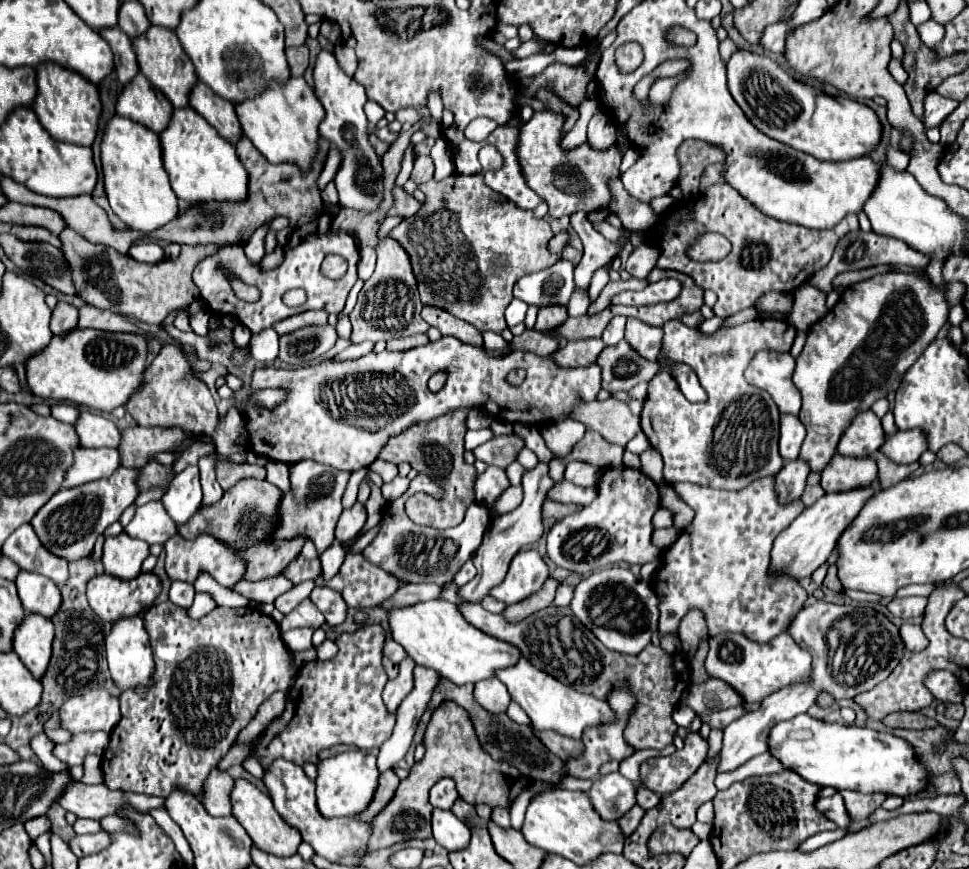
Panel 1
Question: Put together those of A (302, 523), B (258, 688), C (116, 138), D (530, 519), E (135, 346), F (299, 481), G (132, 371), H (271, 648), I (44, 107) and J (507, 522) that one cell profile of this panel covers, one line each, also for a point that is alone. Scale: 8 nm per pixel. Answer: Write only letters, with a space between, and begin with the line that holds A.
A F
B H
C
D J
E G
I

